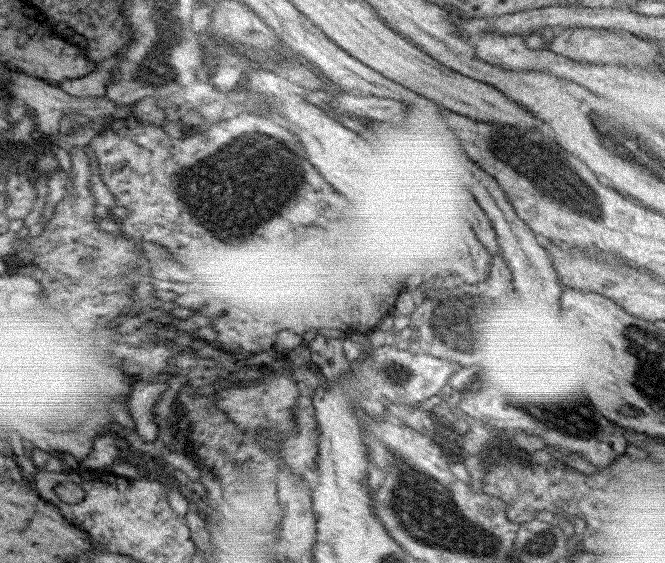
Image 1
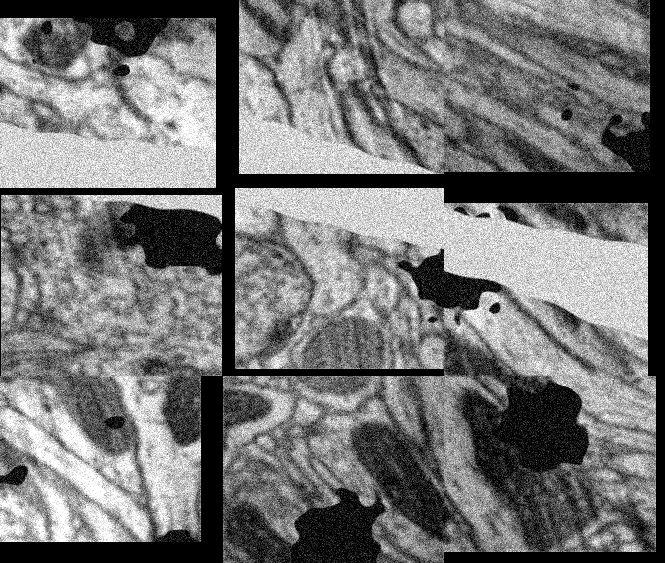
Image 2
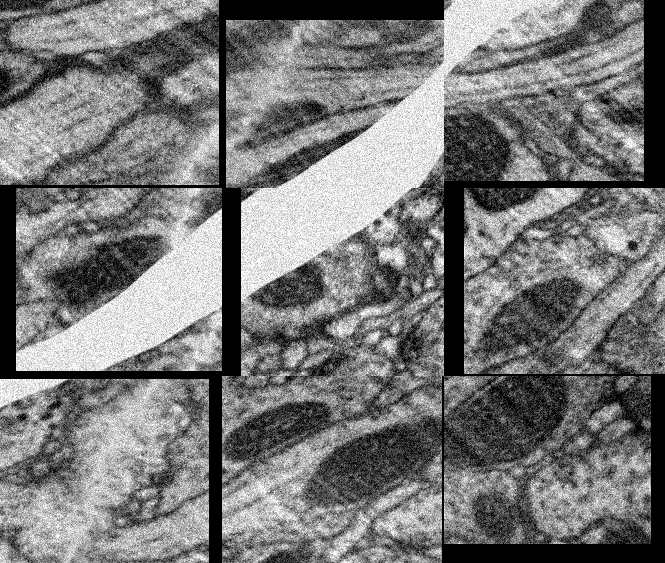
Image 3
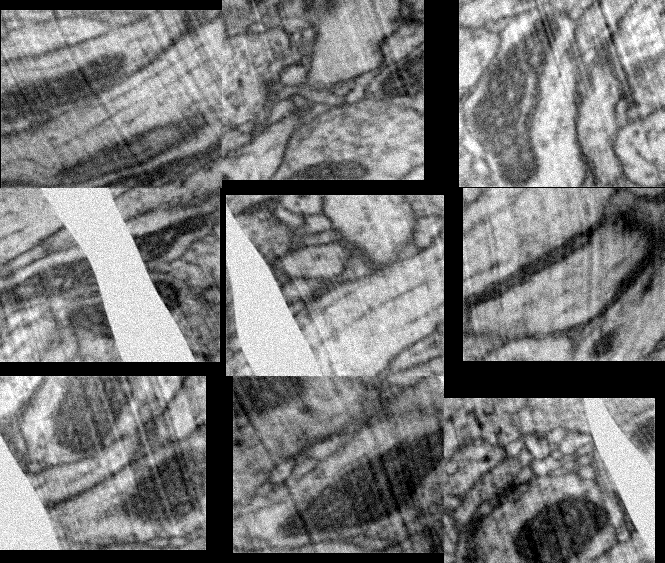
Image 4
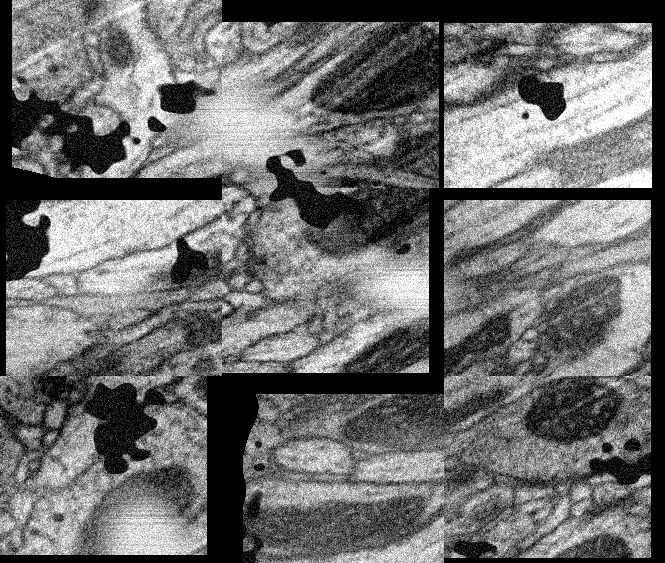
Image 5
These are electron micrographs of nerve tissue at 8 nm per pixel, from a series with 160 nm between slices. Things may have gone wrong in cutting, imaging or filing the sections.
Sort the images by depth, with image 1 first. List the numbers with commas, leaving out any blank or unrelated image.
1, 2, 4, 5, 3

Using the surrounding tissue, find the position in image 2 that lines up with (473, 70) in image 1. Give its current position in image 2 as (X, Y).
(390, 41)

